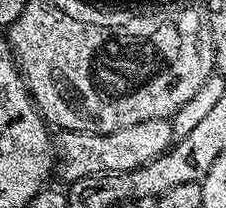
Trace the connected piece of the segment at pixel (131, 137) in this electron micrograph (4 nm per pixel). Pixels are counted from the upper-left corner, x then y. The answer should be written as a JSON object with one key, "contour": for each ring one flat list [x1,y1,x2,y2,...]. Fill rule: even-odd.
{"contour":[[149,118,149,122,137,122,137,126,125,126,109,134,60,131,58,135,57,176,64,182,85,178,89,174,144,168,148,162,166,152,173,143,172,121,161,118]]}

